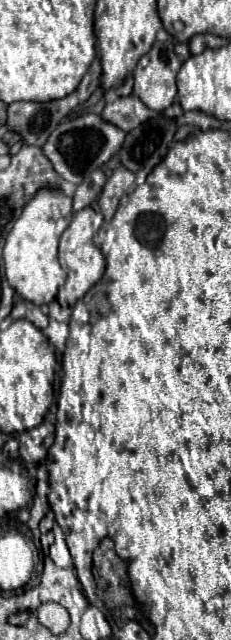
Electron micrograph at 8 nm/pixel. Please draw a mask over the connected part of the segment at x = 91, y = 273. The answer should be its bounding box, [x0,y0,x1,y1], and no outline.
[58,207,104,307]

